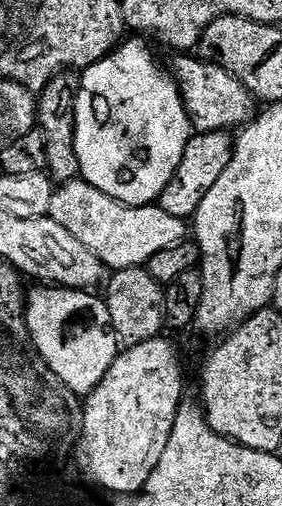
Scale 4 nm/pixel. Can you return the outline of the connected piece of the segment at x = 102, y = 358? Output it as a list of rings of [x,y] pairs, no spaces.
[[[34,287],[28,293],[26,325],[39,355],[73,393],[89,395],[108,375],[120,352],[120,342],[101,296],[81,289]]]

